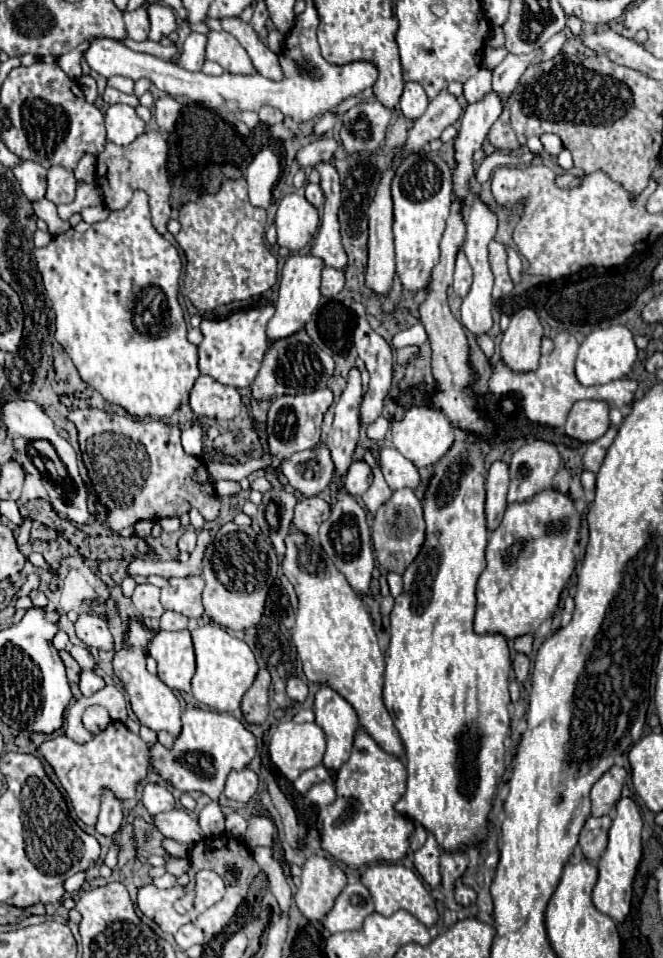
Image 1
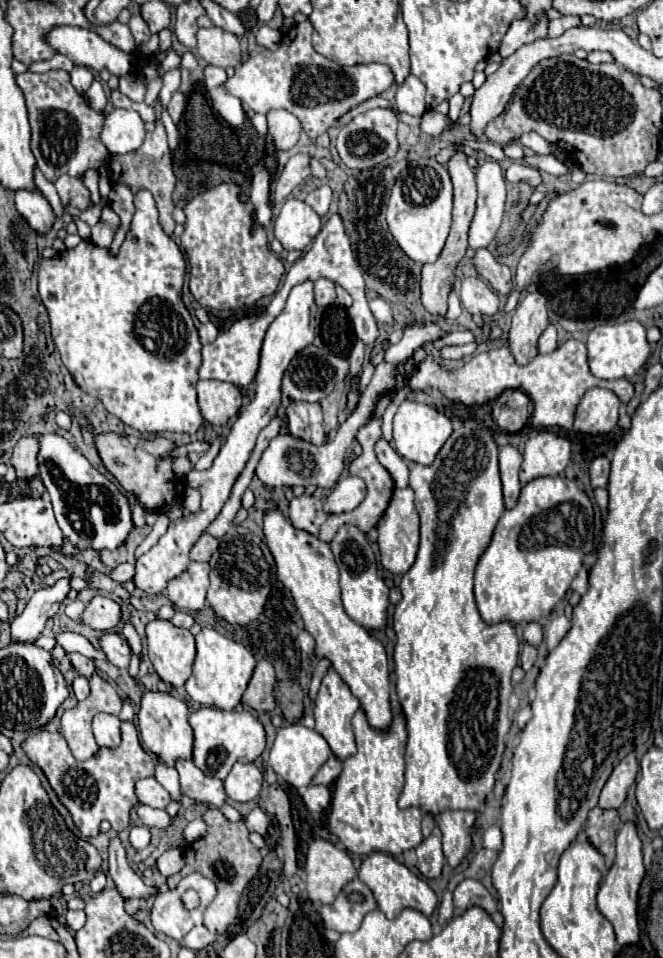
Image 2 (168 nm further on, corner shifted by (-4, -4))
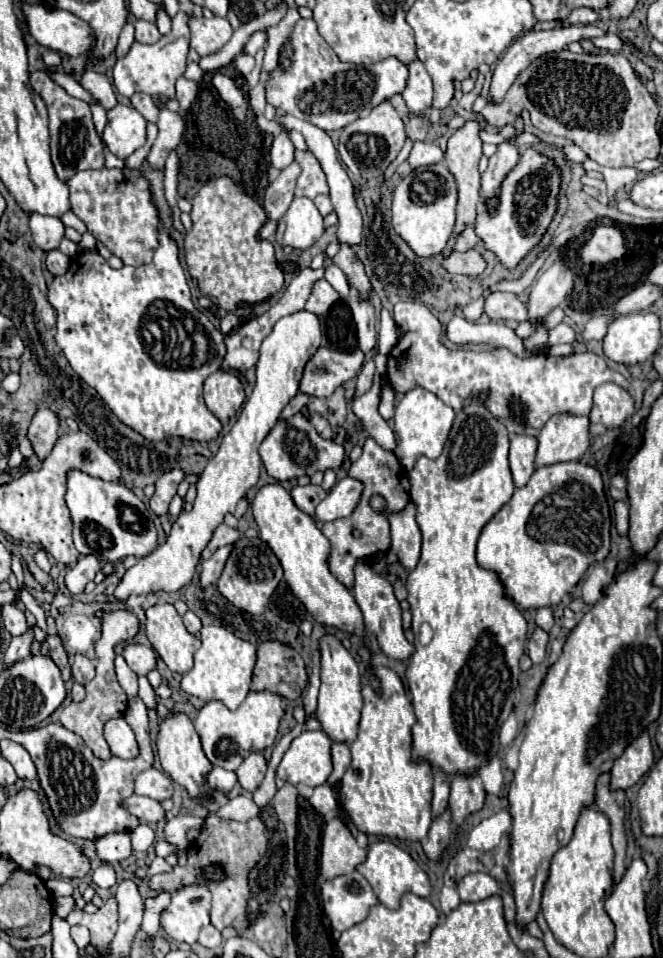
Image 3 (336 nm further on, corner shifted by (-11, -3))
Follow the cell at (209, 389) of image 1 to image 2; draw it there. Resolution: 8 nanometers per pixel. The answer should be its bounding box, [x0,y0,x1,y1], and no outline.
[199,381,241,427]

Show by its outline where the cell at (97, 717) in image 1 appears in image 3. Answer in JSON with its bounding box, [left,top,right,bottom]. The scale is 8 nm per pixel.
[104,718,138,758]

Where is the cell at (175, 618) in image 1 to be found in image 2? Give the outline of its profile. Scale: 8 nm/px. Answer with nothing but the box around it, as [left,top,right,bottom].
[171,611,195,630]

